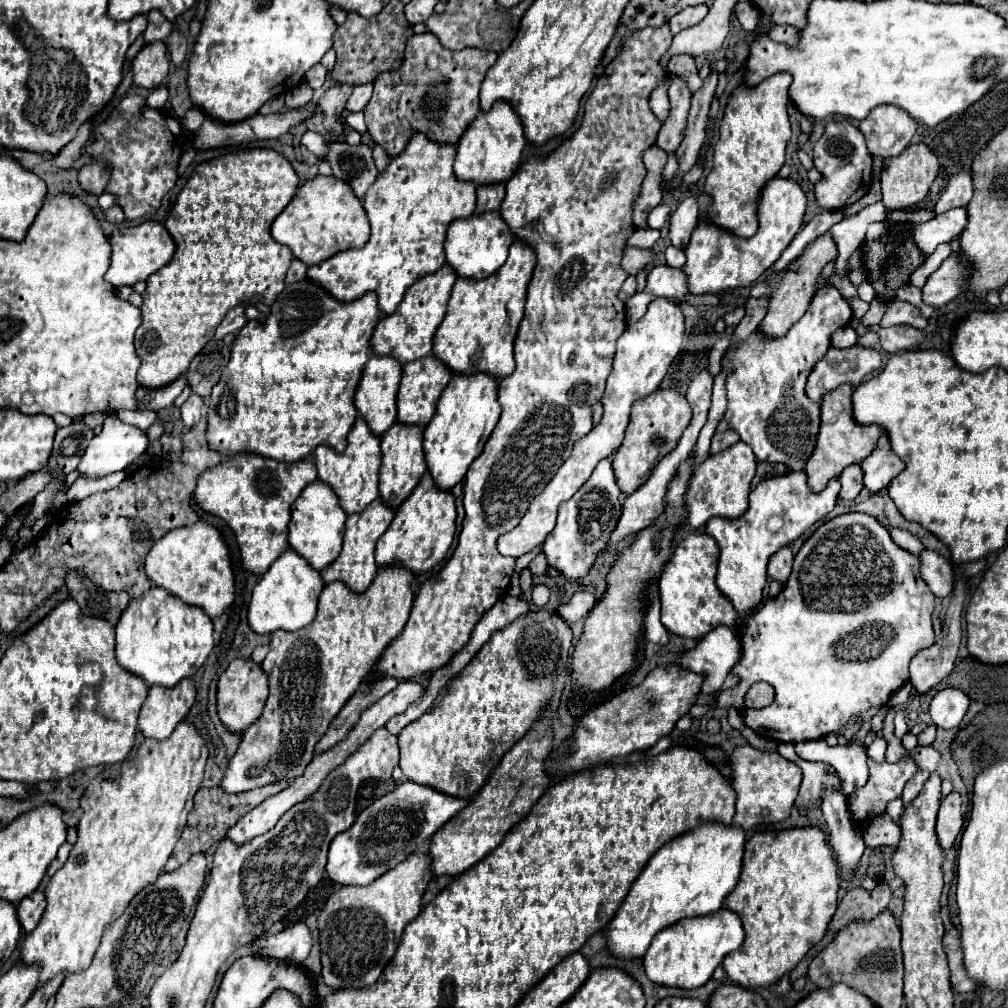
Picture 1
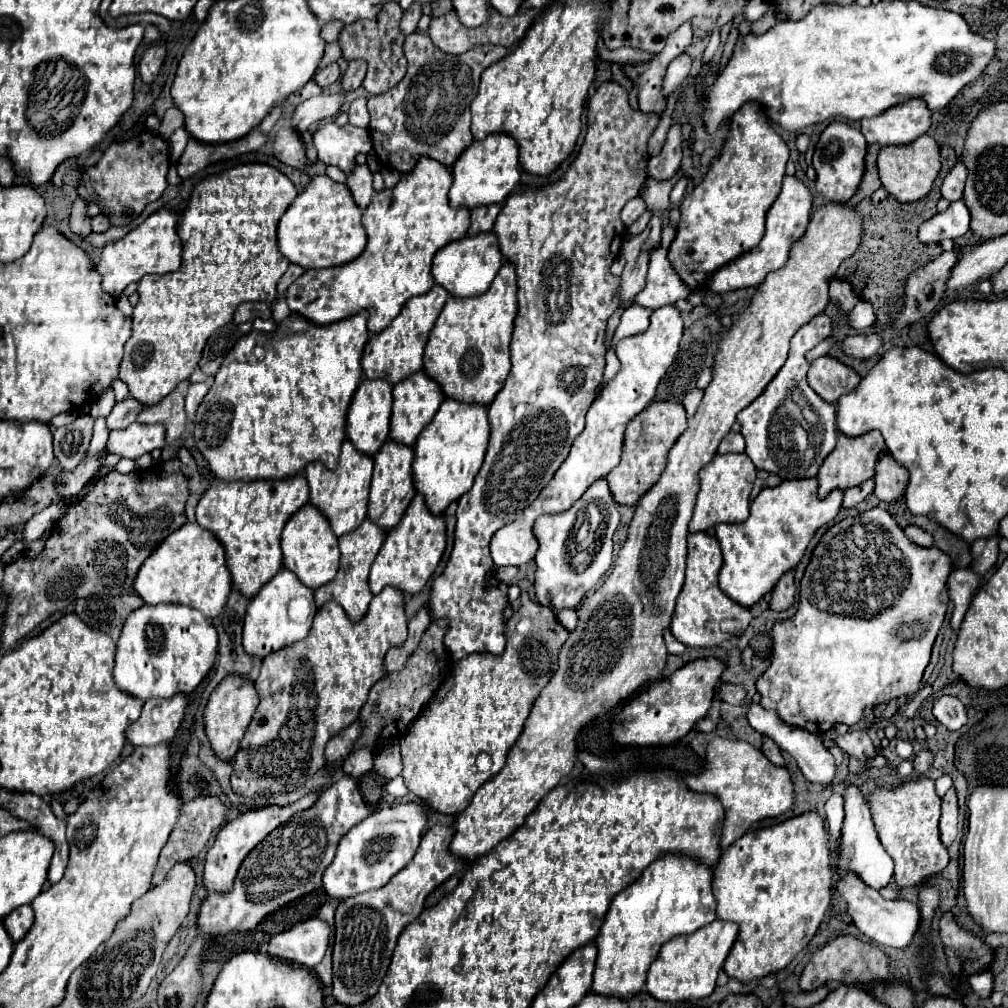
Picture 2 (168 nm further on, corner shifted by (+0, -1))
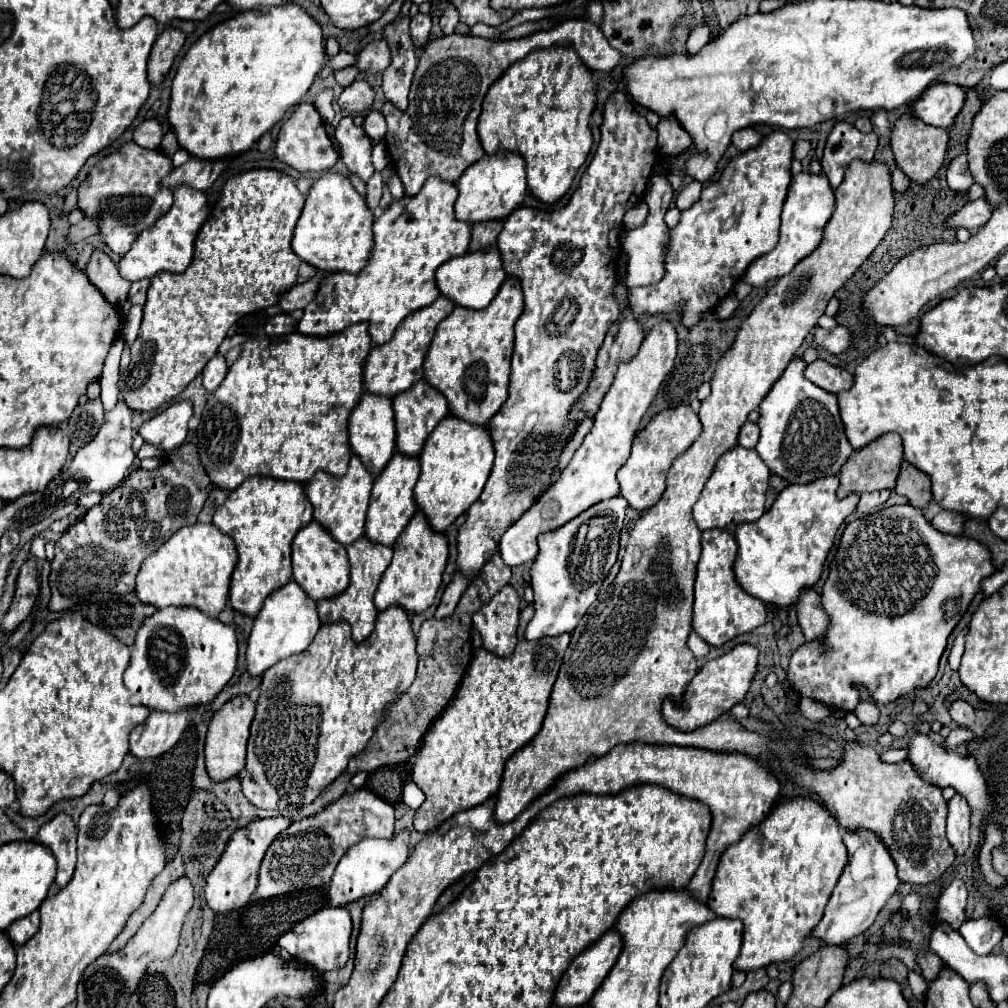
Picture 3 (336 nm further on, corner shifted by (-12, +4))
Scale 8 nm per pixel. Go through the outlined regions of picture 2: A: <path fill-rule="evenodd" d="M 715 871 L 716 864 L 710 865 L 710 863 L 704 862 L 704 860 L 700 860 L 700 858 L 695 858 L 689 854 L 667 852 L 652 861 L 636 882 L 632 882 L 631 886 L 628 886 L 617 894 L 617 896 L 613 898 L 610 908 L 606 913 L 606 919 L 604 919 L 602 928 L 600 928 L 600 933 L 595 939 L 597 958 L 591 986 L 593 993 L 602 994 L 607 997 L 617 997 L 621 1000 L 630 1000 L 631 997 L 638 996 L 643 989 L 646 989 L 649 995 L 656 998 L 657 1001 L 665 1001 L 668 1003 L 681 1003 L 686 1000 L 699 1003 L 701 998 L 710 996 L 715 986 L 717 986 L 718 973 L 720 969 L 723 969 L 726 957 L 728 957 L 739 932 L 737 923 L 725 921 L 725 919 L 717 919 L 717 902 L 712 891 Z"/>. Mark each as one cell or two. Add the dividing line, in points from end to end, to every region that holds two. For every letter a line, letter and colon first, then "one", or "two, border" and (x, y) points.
A: two, border (716, 919), (694, 932), (672, 937), (648, 966), (645, 988)

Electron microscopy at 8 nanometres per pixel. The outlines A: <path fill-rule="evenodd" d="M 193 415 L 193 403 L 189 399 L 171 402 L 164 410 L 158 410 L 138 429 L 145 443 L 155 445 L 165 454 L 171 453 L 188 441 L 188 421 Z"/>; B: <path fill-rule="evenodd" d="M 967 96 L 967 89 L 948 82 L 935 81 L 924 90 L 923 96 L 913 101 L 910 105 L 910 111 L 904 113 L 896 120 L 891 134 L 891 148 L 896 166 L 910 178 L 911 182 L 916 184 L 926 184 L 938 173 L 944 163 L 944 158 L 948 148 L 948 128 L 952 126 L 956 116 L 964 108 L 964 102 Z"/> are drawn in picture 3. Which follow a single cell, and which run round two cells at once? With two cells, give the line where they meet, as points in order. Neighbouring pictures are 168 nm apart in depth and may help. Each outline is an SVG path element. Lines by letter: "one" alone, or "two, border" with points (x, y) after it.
A: one
B: two, border (910, 110), (918, 119), (934, 126), (943, 127), (946, 130)

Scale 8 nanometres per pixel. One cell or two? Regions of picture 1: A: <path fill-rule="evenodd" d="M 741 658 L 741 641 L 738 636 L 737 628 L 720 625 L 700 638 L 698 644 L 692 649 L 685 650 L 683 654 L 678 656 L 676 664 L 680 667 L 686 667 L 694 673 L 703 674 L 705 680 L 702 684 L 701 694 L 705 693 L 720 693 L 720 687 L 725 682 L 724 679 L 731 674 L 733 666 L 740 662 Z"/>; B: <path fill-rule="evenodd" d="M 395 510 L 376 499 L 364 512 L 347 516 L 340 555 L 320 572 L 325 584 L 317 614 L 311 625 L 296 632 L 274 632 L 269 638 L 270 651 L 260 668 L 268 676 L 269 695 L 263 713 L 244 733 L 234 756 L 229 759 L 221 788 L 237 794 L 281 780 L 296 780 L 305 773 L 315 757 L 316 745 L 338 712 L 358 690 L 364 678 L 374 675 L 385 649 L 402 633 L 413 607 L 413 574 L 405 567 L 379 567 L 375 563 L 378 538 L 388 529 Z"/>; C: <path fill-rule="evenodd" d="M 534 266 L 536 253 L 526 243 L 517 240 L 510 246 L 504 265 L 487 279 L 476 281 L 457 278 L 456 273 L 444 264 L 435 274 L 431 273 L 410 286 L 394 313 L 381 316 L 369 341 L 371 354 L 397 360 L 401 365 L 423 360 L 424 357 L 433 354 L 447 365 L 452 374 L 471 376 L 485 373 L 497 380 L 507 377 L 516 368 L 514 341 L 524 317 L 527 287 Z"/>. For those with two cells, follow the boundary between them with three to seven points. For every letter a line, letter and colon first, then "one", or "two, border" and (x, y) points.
A: one
B: two, border (379, 568), (367, 588), (362, 592), (352, 590), (341, 581), (334, 581), (325, 585)
C: two, border (457, 278), (453, 282), (443, 319), (433, 334), (432, 353)

